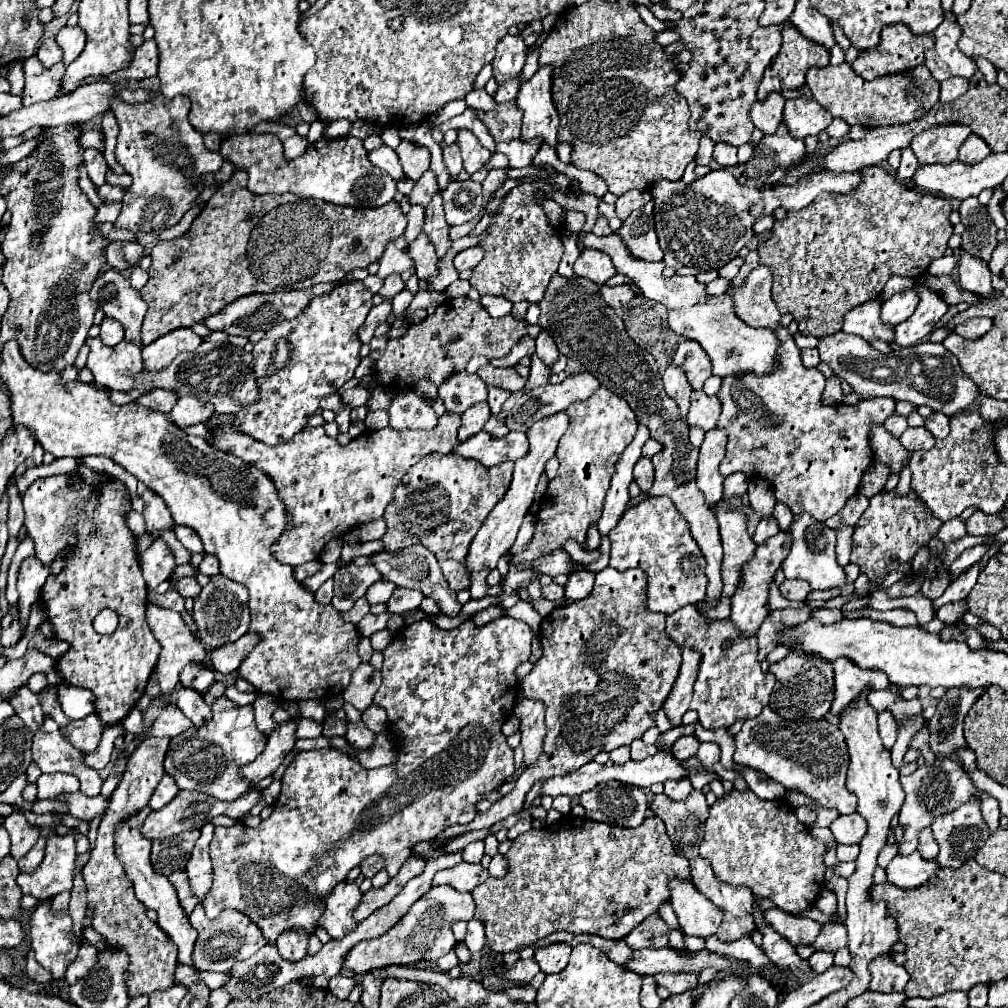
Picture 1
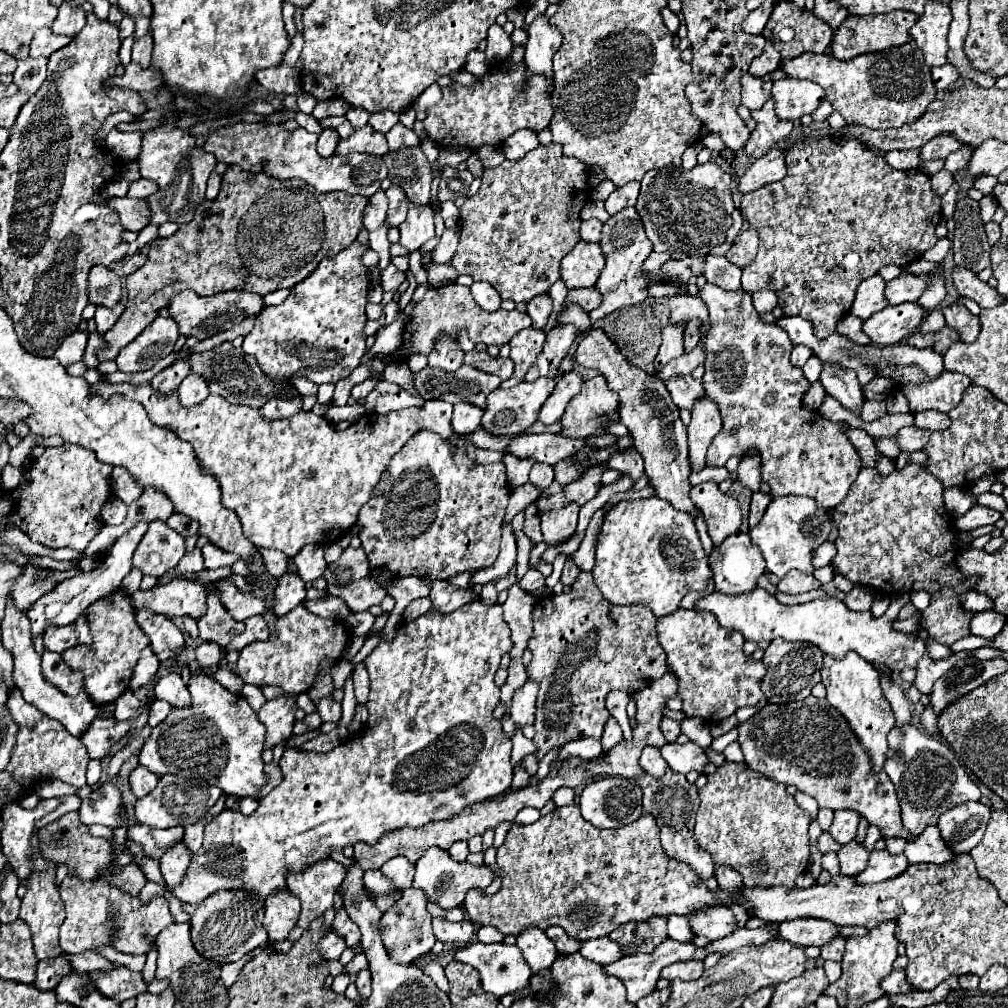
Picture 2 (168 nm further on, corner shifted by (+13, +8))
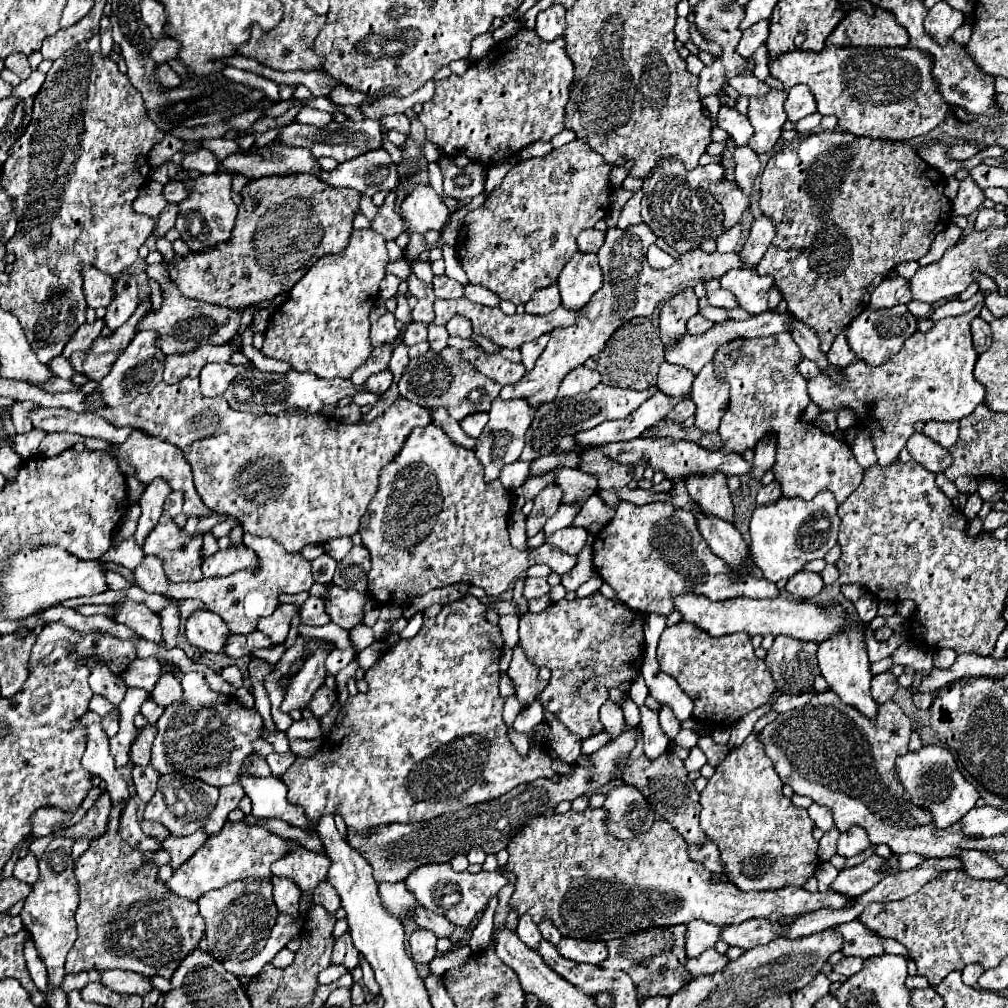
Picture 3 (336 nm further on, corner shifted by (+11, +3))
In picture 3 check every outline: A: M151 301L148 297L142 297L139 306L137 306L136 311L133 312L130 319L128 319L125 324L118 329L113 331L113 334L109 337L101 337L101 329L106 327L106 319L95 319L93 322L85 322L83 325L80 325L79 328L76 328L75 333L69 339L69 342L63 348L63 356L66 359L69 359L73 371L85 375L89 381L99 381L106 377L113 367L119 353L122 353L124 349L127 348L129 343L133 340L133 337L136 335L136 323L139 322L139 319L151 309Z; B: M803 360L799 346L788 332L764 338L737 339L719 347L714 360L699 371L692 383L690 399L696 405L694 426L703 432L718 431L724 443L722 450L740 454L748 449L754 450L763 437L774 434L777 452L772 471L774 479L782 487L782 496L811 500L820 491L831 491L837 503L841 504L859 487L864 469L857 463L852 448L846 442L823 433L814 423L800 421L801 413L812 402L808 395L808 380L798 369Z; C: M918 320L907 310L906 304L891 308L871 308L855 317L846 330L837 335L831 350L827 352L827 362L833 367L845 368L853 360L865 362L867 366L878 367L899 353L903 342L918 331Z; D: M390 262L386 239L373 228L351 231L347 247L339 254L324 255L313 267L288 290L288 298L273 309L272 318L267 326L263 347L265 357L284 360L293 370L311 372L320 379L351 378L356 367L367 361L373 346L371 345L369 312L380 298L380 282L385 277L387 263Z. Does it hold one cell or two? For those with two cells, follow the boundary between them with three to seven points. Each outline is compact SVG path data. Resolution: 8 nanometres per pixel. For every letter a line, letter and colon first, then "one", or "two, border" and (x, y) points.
A: two, border (99, 335), (86, 349), (75, 351), (69, 358)
B: two, border (714, 360), (715, 373), (724, 378), (729, 386), (728, 406), (720, 419), (718, 430)
C: two, border (844, 331), (843, 336), (856, 359)
D: one

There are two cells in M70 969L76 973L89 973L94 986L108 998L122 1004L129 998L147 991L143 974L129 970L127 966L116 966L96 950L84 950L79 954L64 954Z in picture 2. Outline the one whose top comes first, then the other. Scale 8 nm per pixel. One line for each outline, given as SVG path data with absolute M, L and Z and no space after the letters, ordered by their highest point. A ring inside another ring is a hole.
M84 950L79 954L64 954L64 958L69 962L70 969L76 973L93 973L93 971L112 970L116 964L97 953L96 950Z
M118 965L112 970L93 971L89 976L101 994L120 1005L129 998L136 999L138 994L146 992L148 988L141 972L134 972L123 965Z

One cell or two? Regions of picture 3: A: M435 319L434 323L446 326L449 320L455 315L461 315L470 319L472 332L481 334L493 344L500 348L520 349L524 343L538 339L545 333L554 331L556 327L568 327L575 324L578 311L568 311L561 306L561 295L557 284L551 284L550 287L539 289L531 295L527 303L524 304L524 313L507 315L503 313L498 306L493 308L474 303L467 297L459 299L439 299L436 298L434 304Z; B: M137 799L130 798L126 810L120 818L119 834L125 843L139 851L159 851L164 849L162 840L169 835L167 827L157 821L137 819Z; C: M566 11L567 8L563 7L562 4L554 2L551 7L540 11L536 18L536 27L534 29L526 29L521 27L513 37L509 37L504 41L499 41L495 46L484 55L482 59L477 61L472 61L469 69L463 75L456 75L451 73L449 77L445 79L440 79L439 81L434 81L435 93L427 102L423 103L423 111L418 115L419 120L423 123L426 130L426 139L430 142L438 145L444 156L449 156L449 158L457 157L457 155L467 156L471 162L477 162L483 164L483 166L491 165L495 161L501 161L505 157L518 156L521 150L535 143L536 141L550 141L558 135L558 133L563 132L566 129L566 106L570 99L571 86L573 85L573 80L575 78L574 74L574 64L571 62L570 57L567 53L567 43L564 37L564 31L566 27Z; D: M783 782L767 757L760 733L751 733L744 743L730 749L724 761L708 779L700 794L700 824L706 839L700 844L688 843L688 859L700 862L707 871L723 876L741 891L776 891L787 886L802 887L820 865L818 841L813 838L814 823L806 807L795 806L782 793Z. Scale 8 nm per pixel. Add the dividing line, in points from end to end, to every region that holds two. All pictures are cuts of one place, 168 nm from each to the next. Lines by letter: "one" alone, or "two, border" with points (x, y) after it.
A: two, border (560, 306), (546, 314), (524, 312)
B: two, border (140, 822), (139, 824), (144, 832), (161, 840)
C: two, border (534, 28), (534, 31), (547, 41), (552, 41), (559, 35), (563, 35)
D: two, border (706, 836), (718, 849), (720, 860), (724, 866), (723, 877)

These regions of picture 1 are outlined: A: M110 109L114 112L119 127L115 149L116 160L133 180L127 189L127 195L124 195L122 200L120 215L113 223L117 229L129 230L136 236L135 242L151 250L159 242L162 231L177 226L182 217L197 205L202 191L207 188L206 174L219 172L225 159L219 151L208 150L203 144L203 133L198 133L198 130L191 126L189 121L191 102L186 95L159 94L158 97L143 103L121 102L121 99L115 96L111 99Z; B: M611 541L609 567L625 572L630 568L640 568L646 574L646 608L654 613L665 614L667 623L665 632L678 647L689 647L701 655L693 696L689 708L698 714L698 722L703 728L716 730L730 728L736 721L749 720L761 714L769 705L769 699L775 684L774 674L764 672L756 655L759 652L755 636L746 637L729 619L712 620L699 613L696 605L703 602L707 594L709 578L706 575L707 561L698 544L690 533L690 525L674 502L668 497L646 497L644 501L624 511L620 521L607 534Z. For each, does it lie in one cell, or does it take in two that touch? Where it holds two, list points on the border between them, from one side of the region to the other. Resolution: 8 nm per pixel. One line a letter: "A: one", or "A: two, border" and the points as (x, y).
A: one
B: two, border (694, 607), (690, 604), (683, 605), (667, 617)

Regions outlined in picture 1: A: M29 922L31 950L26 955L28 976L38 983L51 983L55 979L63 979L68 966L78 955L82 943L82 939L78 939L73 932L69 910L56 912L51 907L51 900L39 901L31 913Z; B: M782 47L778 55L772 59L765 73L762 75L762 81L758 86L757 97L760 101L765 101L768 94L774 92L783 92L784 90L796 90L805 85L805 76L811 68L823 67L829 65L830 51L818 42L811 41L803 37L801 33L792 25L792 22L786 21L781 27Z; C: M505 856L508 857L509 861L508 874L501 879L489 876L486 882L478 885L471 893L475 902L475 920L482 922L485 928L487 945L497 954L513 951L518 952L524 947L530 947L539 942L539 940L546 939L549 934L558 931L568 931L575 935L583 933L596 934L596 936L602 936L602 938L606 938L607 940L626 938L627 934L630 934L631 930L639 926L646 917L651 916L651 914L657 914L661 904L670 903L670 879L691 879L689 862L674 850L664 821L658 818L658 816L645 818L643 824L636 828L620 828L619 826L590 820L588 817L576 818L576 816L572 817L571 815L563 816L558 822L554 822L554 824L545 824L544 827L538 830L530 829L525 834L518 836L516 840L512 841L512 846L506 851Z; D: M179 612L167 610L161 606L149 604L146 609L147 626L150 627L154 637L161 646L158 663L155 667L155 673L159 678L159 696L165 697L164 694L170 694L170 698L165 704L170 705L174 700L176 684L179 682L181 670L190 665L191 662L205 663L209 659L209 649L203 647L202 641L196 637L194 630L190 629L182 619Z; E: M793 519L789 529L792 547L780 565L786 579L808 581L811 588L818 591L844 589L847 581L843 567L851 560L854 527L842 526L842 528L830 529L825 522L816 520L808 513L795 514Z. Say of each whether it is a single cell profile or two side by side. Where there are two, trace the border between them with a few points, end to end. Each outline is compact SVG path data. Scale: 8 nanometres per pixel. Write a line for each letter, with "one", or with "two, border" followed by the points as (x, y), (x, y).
A: two, border (32, 949), (34, 958), (50, 972), (54, 979)
B: one
C: one
D: one
E: two, border (835, 529), (836, 542), (834, 553), (836, 561), (842, 567)

